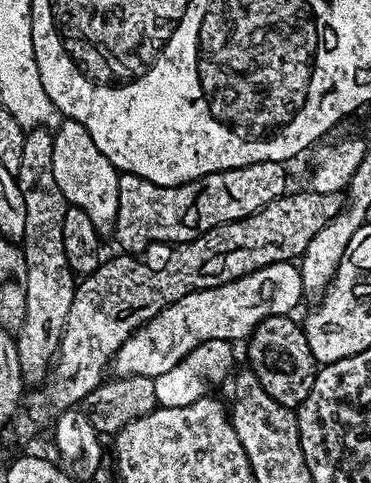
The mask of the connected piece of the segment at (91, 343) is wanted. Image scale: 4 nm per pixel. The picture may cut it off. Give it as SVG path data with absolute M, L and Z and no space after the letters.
M311 189L293 190L280 198L270 201L258 213L250 217L242 217L238 221L230 221L202 233L188 243L150 243L146 250L136 253L116 253L113 259L105 258L95 272L83 276L77 282L74 301L70 301L70 314L66 316L66 329L62 329L62 341L56 350L56 358L48 368L44 382L33 386L23 396L22 414L18 424L24 431L40 431L43 427L51 428L56 419L64 411L71 411L83 404L85 397L104 382L110 360L118 353L118 349L146 321L150 321L166 305L174 305L186 293L194 293L202 289L214 289L218 285L226 285L238 277L246 277L266 265L275 263L291 263L299 260L306 245L314 241L321 229L326 229L334 217L344 208L345 196L341 192L320 193Z

